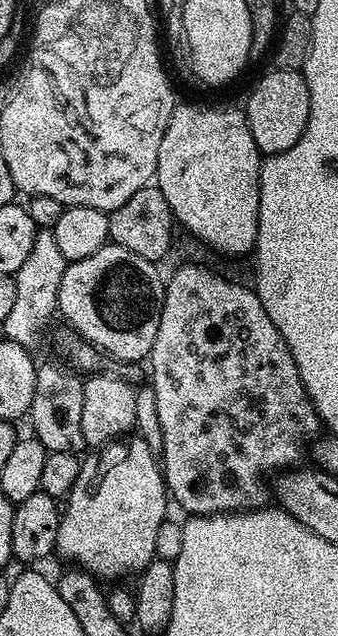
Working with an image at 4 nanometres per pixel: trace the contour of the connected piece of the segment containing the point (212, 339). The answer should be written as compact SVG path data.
M180 266L172 275L167 275L166 285L164 288L164 303L162 304L162 316L158 320L158 336L154 336L154 348L150 355L150 363L152 362L152 379L150 379L150 385L154 390L154 396L157 397L158 406L158 419L162 428L162 444L160 450L162 451L162 473L164 476L164 484L168 487L168 493L171 501L176 502L185 510L185 515L199 516L201 514L234 514L241 510L254 510L265 505L264 502L267 498L270 498L270 486L264 483L264 474L271 475L273 472L283 472L289 468L295 467L296 462L303 454L306 454L306 448L304 452L304 445L309 445L310 440L315 439L320 433L320 418L318 415L318 407L310 400L308 393L304 391L304 385L302 380L298 376L298 368L294 364L294 356L290 352L290 348L286 344L286 340L282 336L282 332L278 332L278 328L274 328L274 320L270 320L270 316L266 316L266 308L262 308L262 304L258 300L255 289L249 288L248 290L244 286L238 286L234 282L227 282L224 278L219 278L216 274L211 274L208 270L203 270L200 266Z

